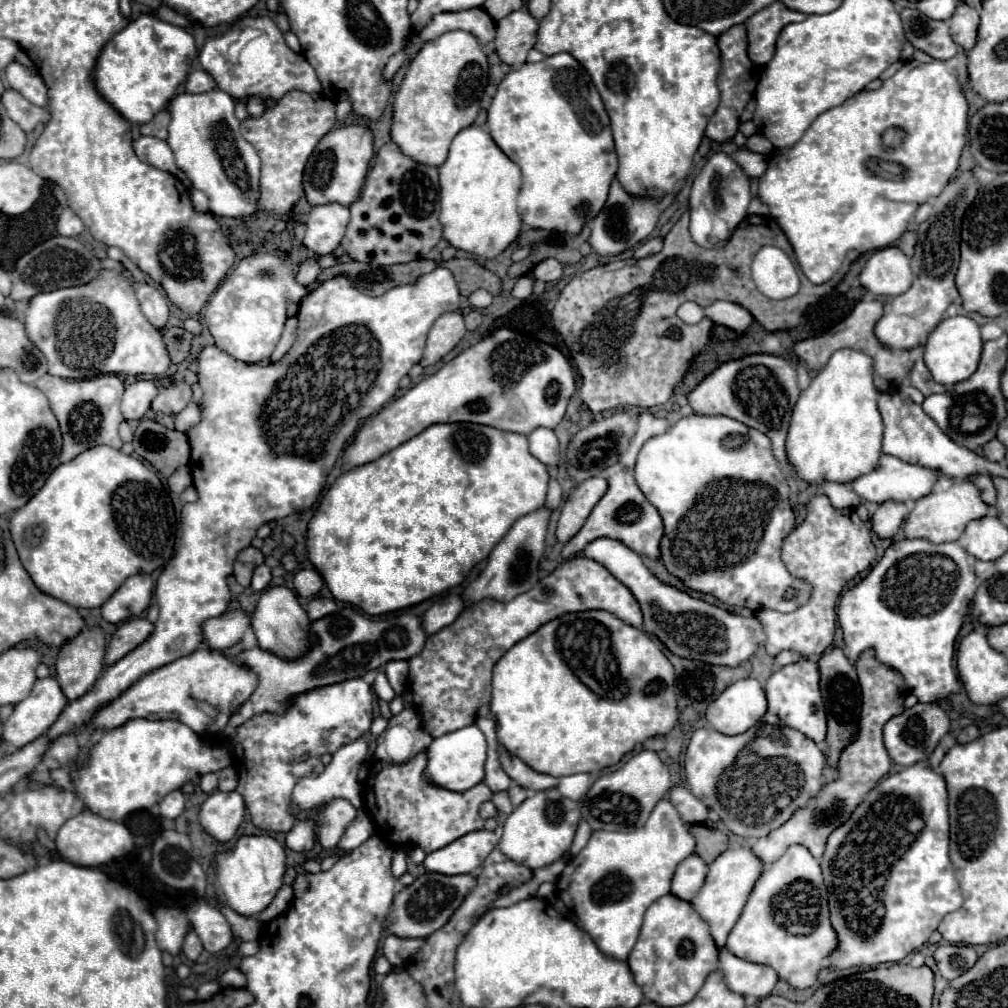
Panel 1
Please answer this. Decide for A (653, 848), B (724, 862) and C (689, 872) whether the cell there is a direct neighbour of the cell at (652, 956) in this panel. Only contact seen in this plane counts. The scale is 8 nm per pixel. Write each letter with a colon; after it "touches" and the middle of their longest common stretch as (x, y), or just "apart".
A: touches (642, 923)
B: touches (704, 922)
C: touches (678, 897)

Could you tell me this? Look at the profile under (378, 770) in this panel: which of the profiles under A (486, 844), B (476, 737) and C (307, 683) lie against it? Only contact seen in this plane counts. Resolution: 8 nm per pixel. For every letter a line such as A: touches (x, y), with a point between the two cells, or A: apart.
A: touches (455, 840)
B: touches (442, 786)
C: apart

